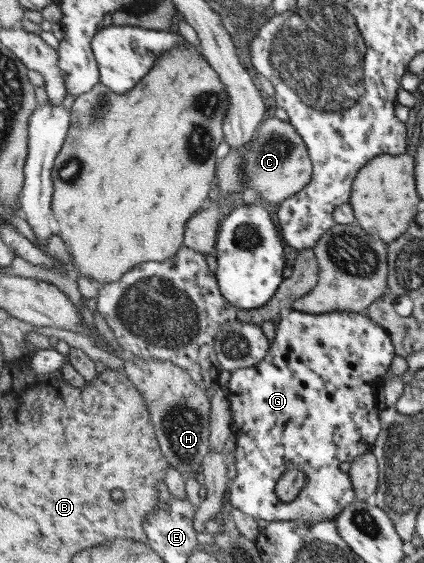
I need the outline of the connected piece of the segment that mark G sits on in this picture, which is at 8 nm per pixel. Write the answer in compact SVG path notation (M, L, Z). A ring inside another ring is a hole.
M296 309L284 312L277 320L275 338L264 361L258 365L231 372L229 398L231 399L234 417L232 429L237 439L237 448L234 451L234 464L237 468L237 475L235 479L229 482L228 495L228 501L232 508L244 511L247 515L252 515L252 517L268 521L269 523L302 522L306 526L310 526L327 520L334 520L346 507L352 505L356 501L357 495L347 466L354 459L374 451L382 427L380 420L382 412L376 405L376 391L382 385L382 377L388 373L388 369L390 369L390 365L394 361L394 355L396 355L396 348L390 332L382 324L372 320L366 312L338 310L320 314L298 311ZM292 469L306 472L308 474L308 483L306 483L306 487L302 489L302 493L294 501L284 503L284 501L280 501L279 495L276 493L276 484L284 476L284 473Z

